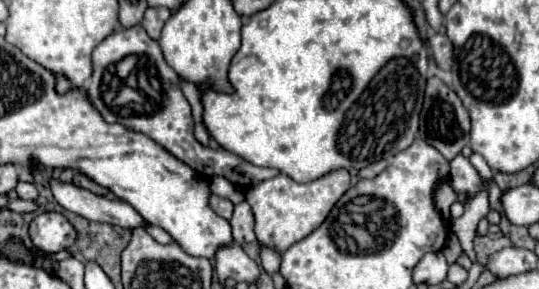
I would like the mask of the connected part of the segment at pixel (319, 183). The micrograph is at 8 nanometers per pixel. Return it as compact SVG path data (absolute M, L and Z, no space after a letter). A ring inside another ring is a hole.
M334 170L314 182L298 184L286 174L278 174L276 178L264 180L252 186L246 192L246 202L252 206L256 216L256 238L262 246L272 246L278 254L288 250L294 242L306 238L324 218L330 214L332 206L342 198L342 194L350 188L348 170Z

